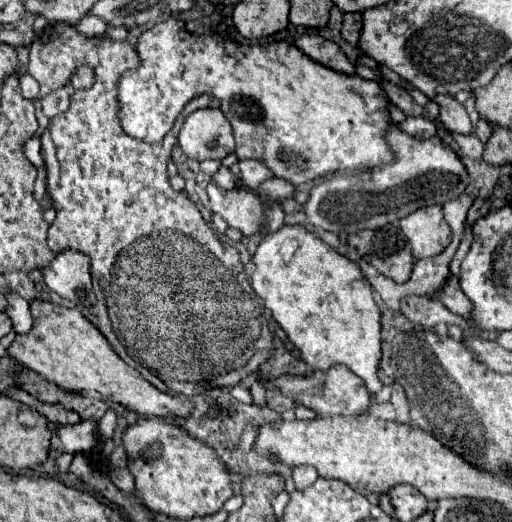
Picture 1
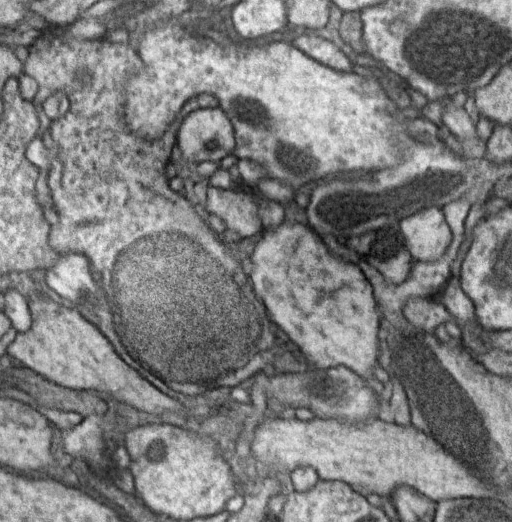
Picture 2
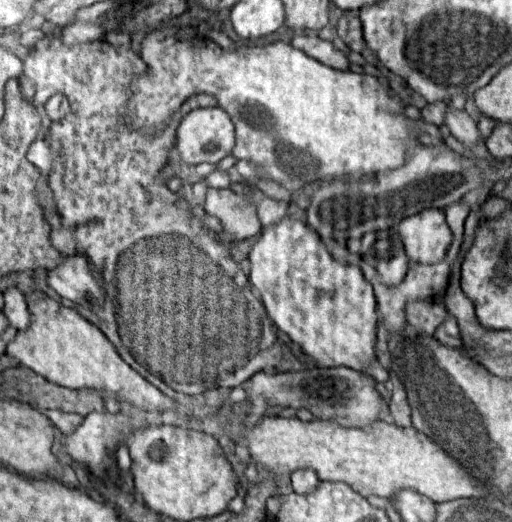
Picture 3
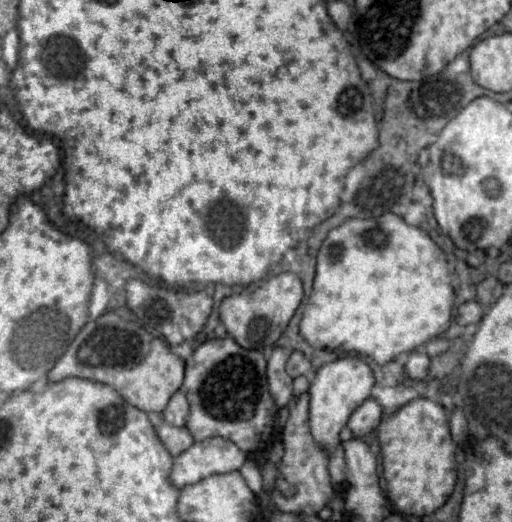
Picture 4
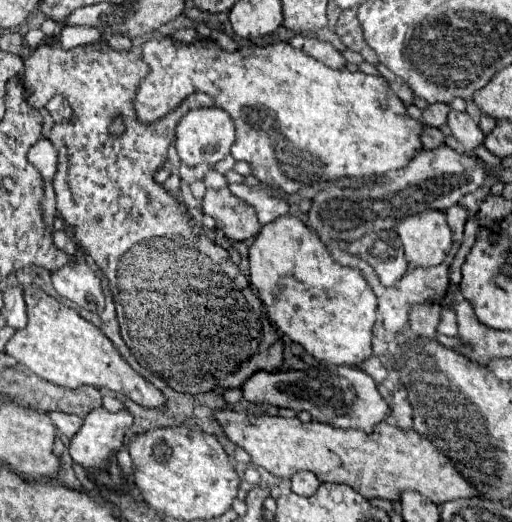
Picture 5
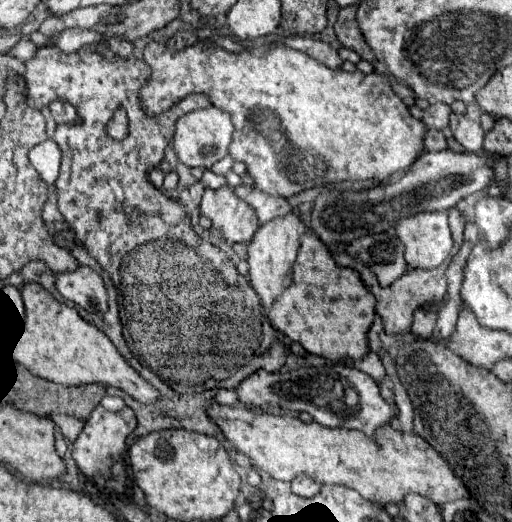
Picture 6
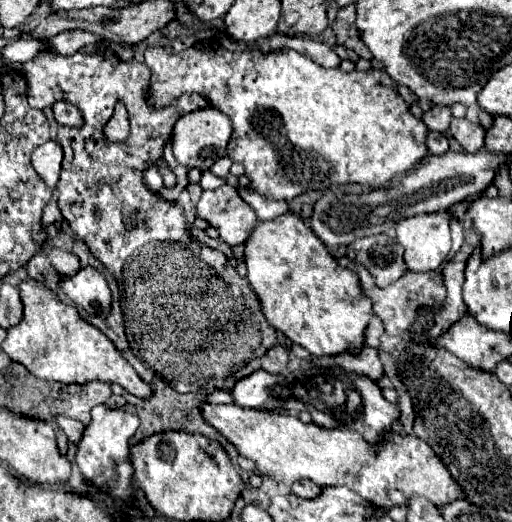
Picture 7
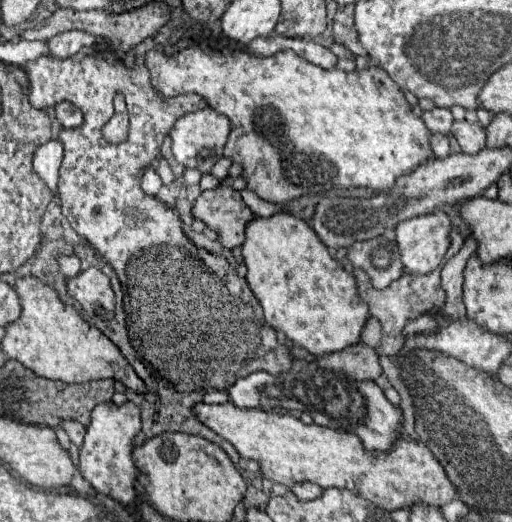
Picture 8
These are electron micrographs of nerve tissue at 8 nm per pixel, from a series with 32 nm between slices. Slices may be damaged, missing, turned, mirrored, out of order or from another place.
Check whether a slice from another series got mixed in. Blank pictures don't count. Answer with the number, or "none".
4

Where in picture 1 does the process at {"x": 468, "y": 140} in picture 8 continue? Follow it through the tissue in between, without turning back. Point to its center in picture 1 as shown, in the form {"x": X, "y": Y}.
{"x": 452, "y": 113}

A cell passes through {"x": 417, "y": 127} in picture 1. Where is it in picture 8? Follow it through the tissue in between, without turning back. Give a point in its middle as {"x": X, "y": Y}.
{"x": 440, "y": 146}

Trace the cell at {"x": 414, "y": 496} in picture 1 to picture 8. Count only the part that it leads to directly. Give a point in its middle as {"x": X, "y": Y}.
{"x": 428, "y": 521}

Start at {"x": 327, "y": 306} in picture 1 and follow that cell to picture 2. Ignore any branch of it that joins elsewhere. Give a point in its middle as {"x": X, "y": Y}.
{"x": 324, "y": 304}

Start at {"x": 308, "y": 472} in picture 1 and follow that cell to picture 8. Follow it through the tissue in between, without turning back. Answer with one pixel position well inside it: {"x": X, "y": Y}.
{"x": 305, "y": 491}

